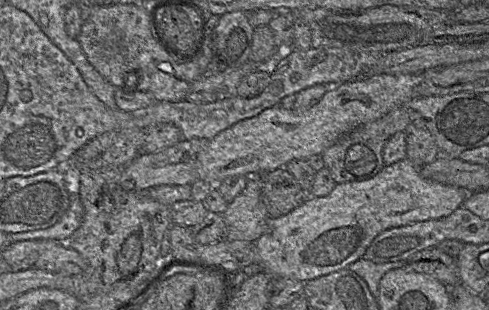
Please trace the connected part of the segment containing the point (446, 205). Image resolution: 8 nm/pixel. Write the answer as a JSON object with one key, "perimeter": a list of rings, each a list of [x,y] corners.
{"perimeter":[[[405,158],[384,166],[370,179],[336,184],[327,196],[309,196],[302,205],[288,214],[275,219],[268,218],[263,233],[254,243],[257,262],[271,278],[281,277],[306,282],[347,268],[363,258],[374,238],[387,229],[450,215],[462,205],[469,194],[462,188],[423,178],[420,167]]]}

